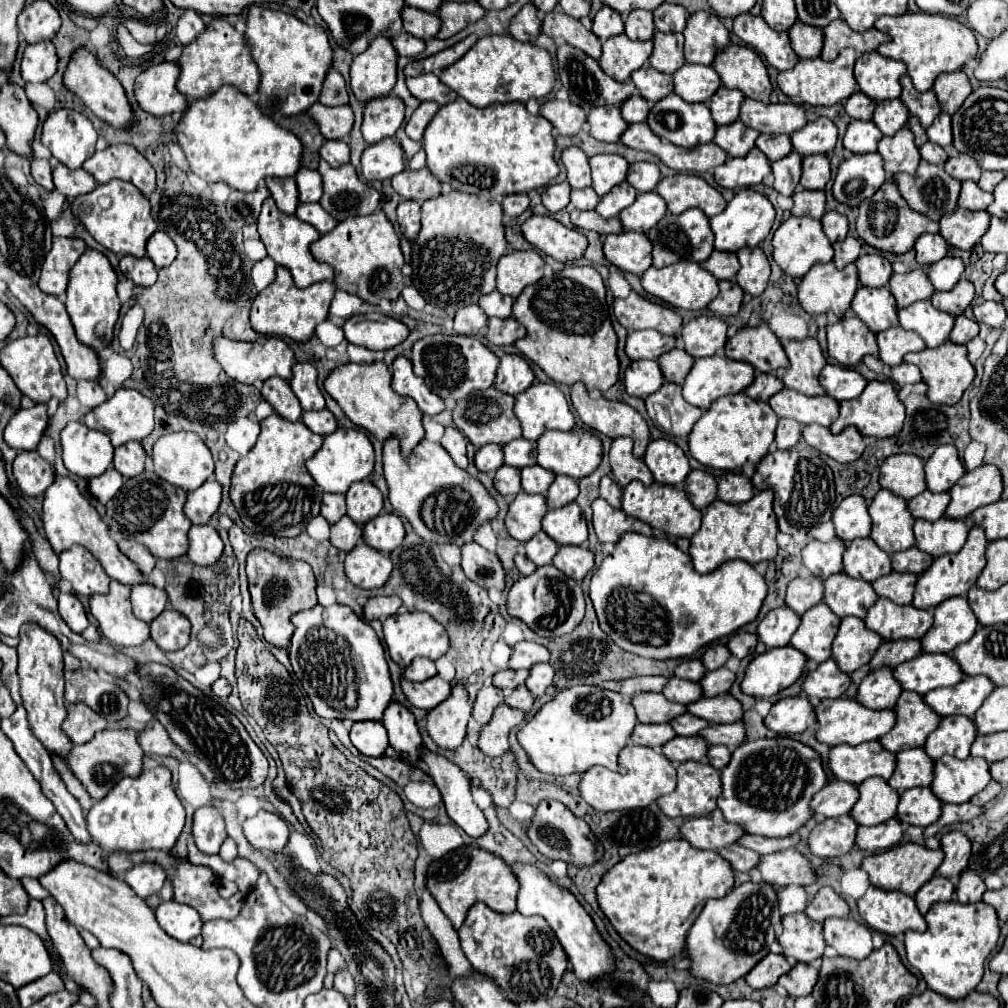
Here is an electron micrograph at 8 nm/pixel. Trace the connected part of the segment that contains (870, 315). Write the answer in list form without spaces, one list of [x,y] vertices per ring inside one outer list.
[[[859,287],[851,303],[851,309],[873,333],[899,325],[897,305],[887,287],[877,287],[877,289]]]

